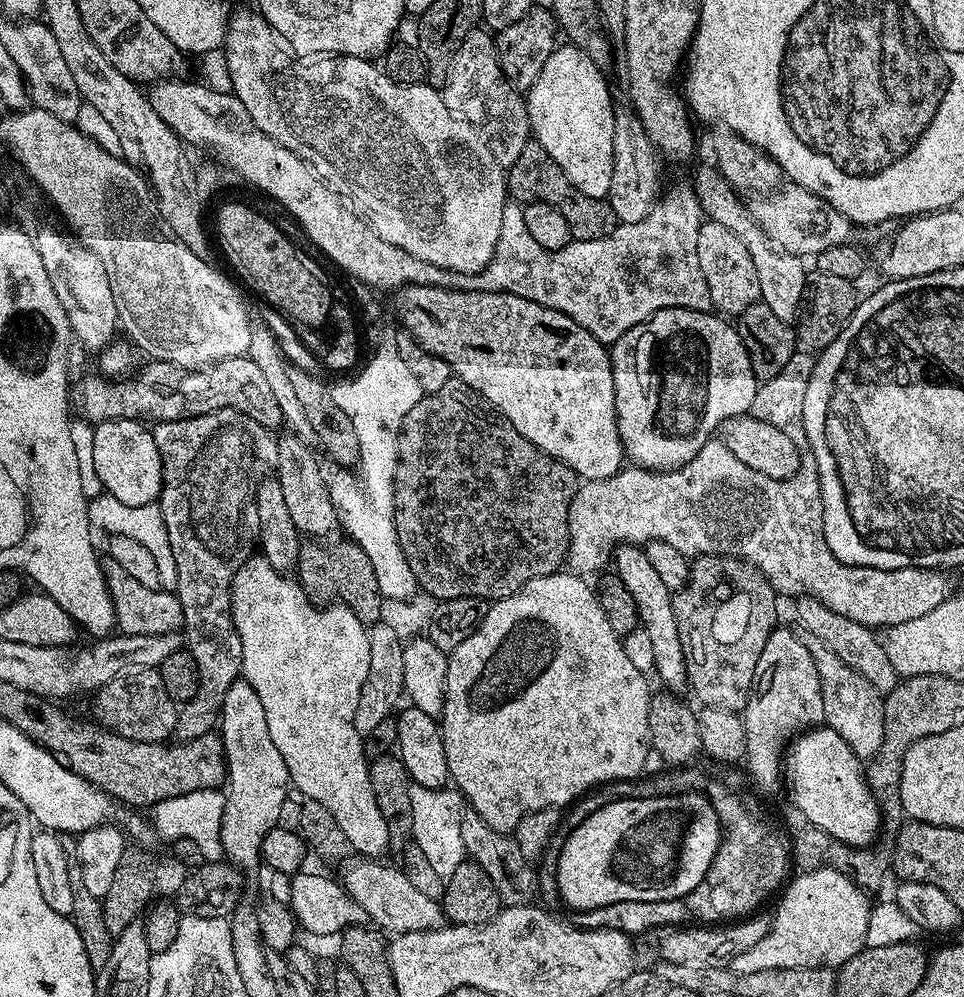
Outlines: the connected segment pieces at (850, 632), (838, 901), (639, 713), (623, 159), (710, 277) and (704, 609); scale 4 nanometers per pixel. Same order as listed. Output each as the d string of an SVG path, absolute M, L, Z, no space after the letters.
M801 595L796 602L796 616L800 619L799 627L803 631L814 634L819 640L826 642L826 646L830 646L830 650L834 650L834 654L838 654L838 658L846 662L846 666L862 674L862 678L866 678L866 682L874 685L877 692L887 694L896 687L898 683L896 671L890 658L886 658L881 637L873 629L830 610L821 600L816 600L810 595Z
M825 866L812 872L800 872L792 878L783 889L784 897L776 913L771 913L768 933L762 942L750 946L746 954L738 954L738 958L732 960L732 970L757 972L798 966L836 970L866 947L870 901L848 874Z
M557 570L549 576L535 576L514 594L487 605L480 624L456 649L448 653L446 682L444 683L444 709L438 723L440 737L446 750L446 766L455 791L464 797L467 807L481 816L487 826L500 833L515 833L518 822L525 814L543 808L563 809L579 801L589 790L606 785L612 780L634 780L645 771L644 763L650 751L648 742L649 677L637 670L624 649L624 640L606 622L593 585L583 575L568 570Z
M622 106L615 109L613 142L613 178L607 194L607 202L614 210L617 221L621 224L642 222L646 214L660 199L660 163L662 157L656 145L650 142L642 122L636 117L631 107Z
M710 219L701 223L698 230L698 266L702 266L702 278L706 278L706 286L710 286L712 306L717 313L735 318L742 310L746 310L746 306L760 300L754 258L750 258L750 250L746 250L742 238L726 230L726 226Z
M698 556L691 561L687 586L675 589L672 606L674 622L678 624L678 638L682 640L687 687L692 688L693 694L701 700L701 705L743 713L748 695L752 693L758 654L778 624L776 600L778 594L768 584L768 579L758 569L734 556Z

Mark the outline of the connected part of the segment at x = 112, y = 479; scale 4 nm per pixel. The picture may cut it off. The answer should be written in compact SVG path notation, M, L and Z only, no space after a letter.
M107 420L91 431L92 472L113 496L113 501L126 506L157 503L162 490L162 458L151 431L138 420Z

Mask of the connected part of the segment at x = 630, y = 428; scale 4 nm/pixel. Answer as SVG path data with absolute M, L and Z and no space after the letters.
M667 308L661 312L655 312L646 322L626 330L626 334L622 334L622 338L618 338L615 344L611 345L610 355L612 373L614 374L614 402L616 403L618 434L624 447L625 457L635 467L649 470L667 470L682 466L686 462L690 462L690 458L694 458L694 454L698 454L698 450L702 450L702 446L707 440L713 439L714 433L719 429L722 422L726 422L735 416L751 413L758 381L750 366L746 346L742 346L742 338L738 338L735 327L727 319L712 312L695 312L689 308Z

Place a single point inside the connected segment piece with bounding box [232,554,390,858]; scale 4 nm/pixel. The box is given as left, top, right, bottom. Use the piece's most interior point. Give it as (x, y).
(307, 663)

